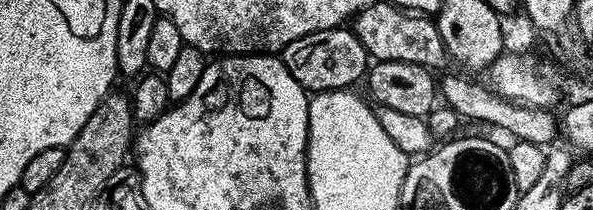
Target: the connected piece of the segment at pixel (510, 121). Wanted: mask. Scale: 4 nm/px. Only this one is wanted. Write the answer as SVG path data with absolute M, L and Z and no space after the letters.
M444 74L438 82L440 98L446 103L446 106L455 109L457 115L464 120L473 123L486 123L489 127L498 127L501 131L513 135L514 140L522 139L528 143L539 143L549 145L554 142L553 134L556 136L559 131L559 123L555 118L554 112L544 107L524 107L507 97L498 95L488 82L481 81L476 83L476 78L462 75Z

